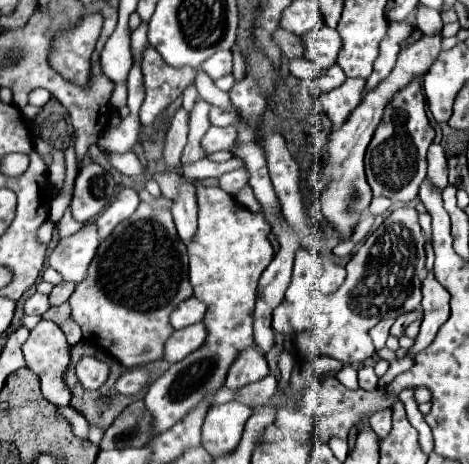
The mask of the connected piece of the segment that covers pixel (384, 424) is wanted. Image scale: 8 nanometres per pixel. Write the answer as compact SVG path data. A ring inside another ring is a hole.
M385 409L375 413L369 419L369 425L378 434L380 442L386 438L392 429L392 411Z

